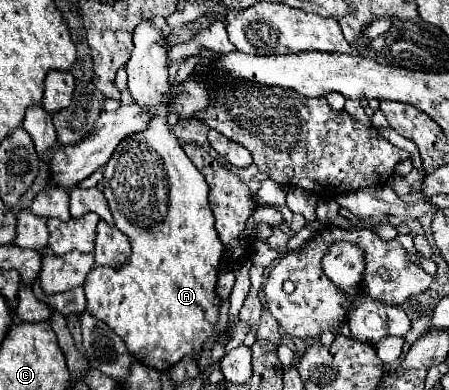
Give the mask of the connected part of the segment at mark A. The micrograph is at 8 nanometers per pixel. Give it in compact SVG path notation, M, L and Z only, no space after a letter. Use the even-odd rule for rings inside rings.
M144 20L136 28L132 58L126 64L128 92L132 100L152 118L144 132L136 132L120 142L120 146L114 150L112 158L106 164L102 180L104 196L114 216L114 226L130 238L132 254L120 268L96 266L84 282L86 312L106 322L124 340L128 352L138 362L162 372L180 362L184 356L200 358L202 344L212 338L218 310L222 304L214 290L224 248L214 228L214 214L208 204L208 184L200 170L190 162L180 142L166 124L170 104L166 66L168 50L168 42L150 24L150 20Z

